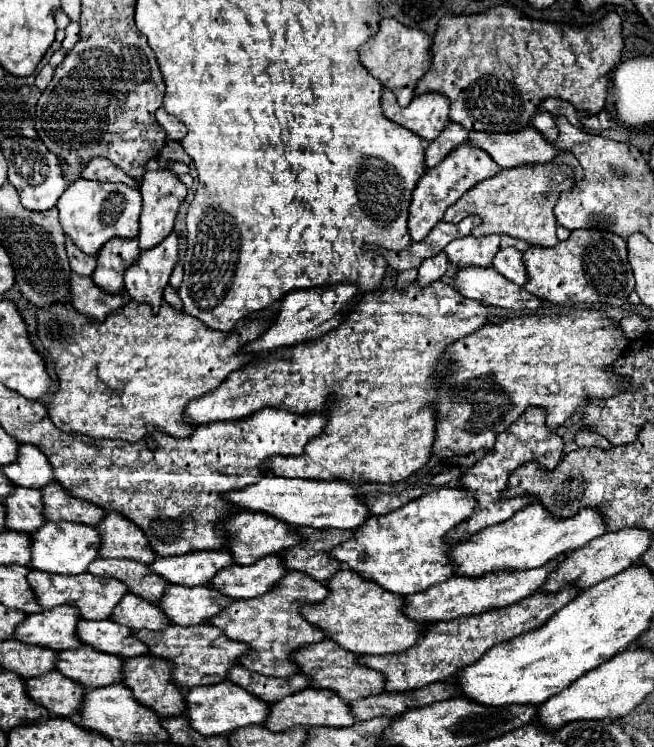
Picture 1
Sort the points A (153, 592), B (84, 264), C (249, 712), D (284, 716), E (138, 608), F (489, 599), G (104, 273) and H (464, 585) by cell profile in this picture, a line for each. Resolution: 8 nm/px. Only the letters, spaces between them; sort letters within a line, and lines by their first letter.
A
B
C
D
E
F H
G

